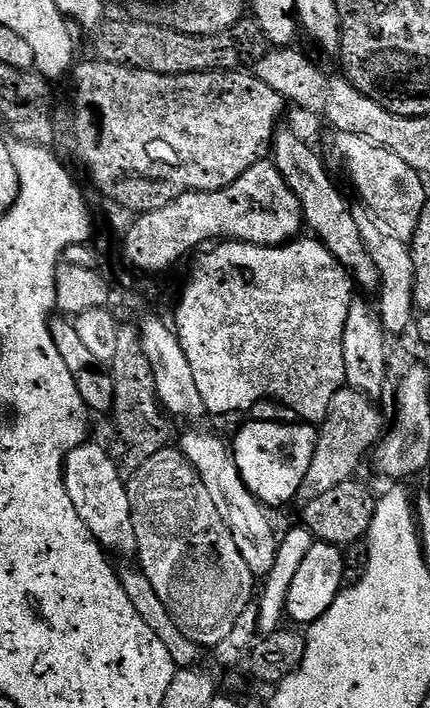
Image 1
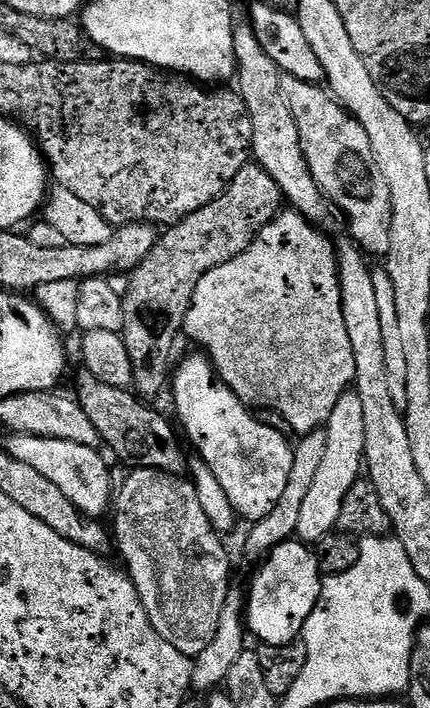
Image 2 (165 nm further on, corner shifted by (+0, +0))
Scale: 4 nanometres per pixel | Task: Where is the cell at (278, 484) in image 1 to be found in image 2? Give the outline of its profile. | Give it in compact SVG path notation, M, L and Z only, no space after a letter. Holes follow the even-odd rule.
M199 354L200 356L188 356L184 361L179 361L178 367L175 369L174 375L170 380L170 393L172 392L172 400L176 403L176 416L175 419L180 419L179 427L192 438L193 444L200 450L198 452L199 457L207 463L212 470L214 470L214 476L218 478L218 482L222 482L222 488L226 490L226 496L230 498L232 507L236 509L237 513L241 517L244 516L248 519L248 522L255 522L266 518L266 514L270 514L270 510L276 508L278 498L282 498L282 493L286 491L286 482L290 482L290 474L292 473L292 467L294 466L294 448L290 443L288 445L289 437L285 433L274 430L270 426L266 426L261 422L259 415L254 414L253 409L249 408L248 405L241 402L235 394L232 393L227 386L225 386L221 380L217 377L216 370L212 366L211 360L208 359L207 355Z

